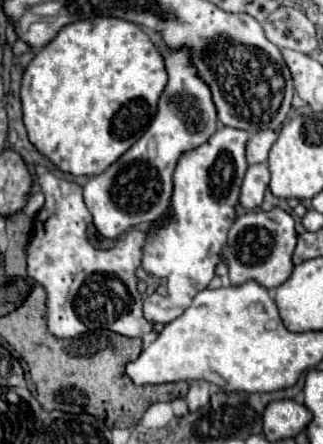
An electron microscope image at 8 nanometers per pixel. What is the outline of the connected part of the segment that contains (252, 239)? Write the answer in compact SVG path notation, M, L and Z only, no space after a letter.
M283 209L251 211L237 217L229 229L229 241L223 251L229 263L231 285L243 285L245 281L257 281L265 289L275 289L285 283L293 271L293 249L297 243L297 231L293 217Z

